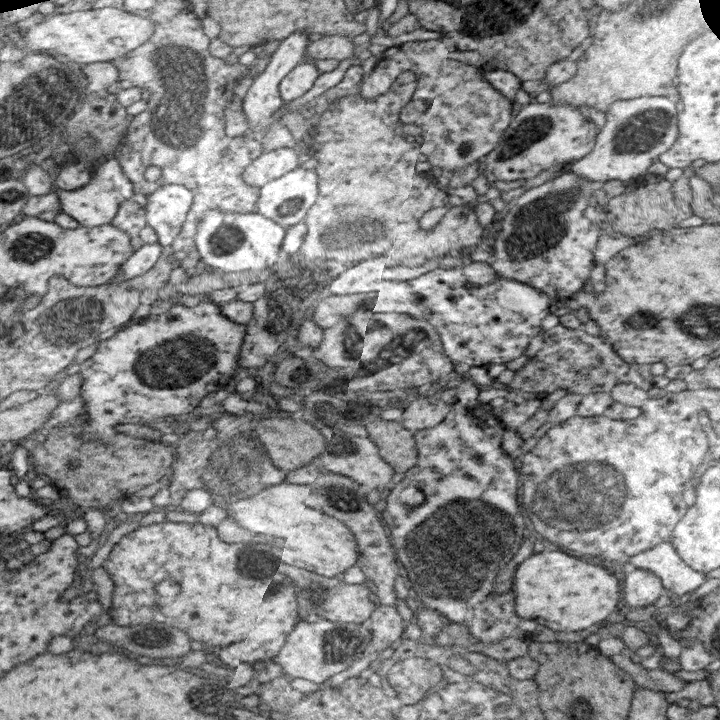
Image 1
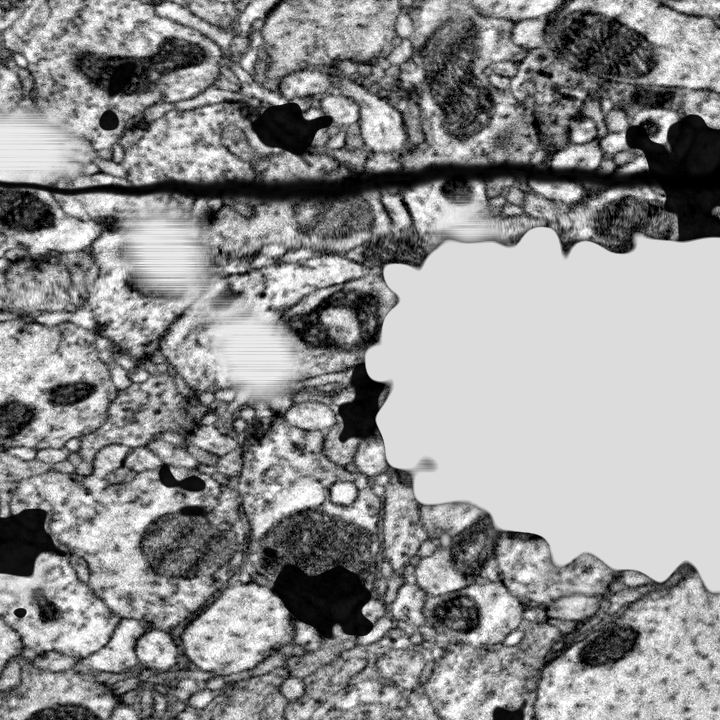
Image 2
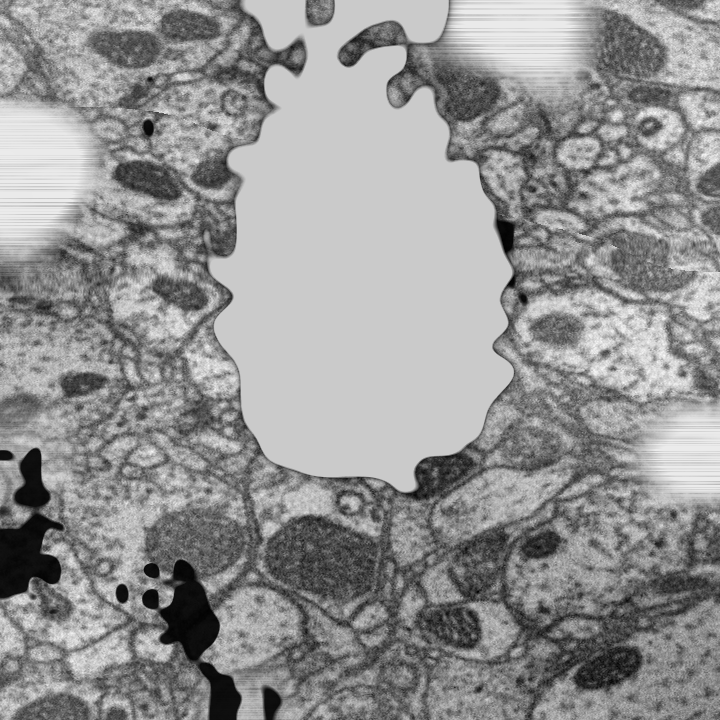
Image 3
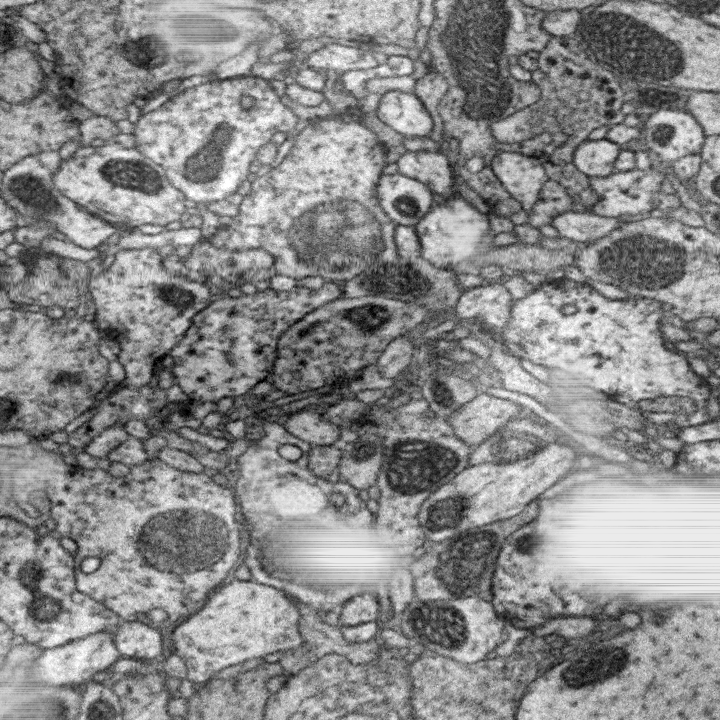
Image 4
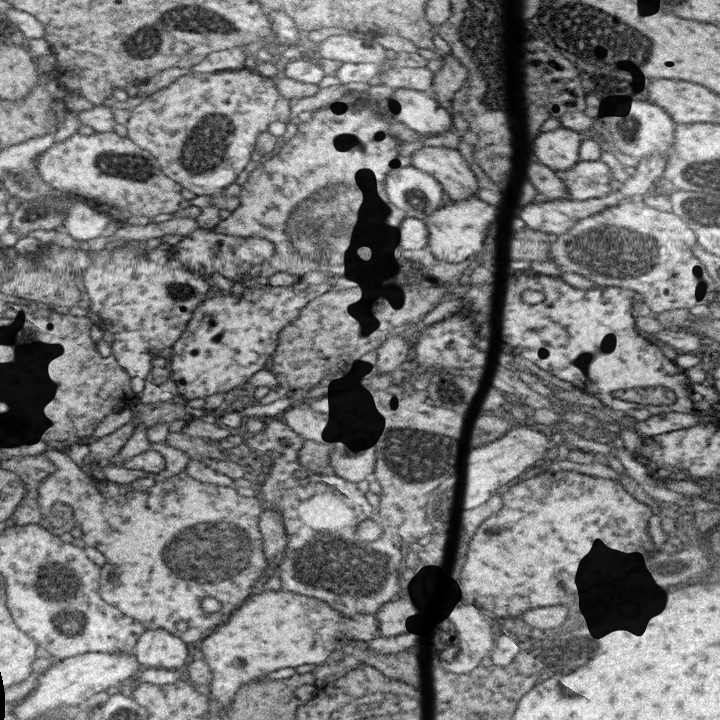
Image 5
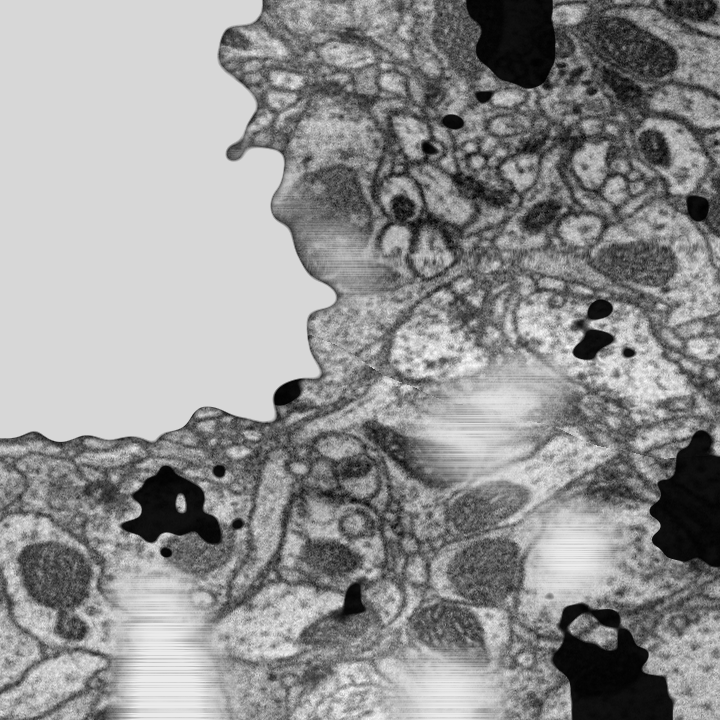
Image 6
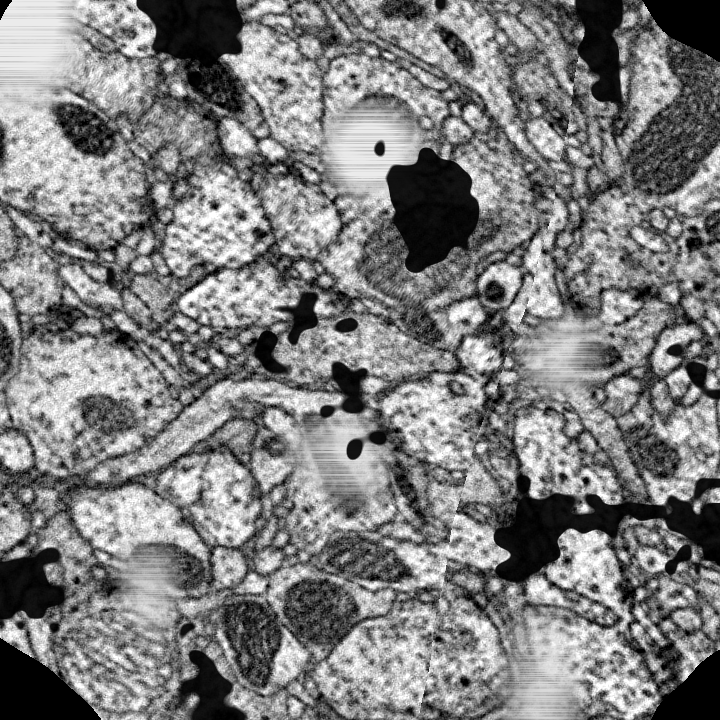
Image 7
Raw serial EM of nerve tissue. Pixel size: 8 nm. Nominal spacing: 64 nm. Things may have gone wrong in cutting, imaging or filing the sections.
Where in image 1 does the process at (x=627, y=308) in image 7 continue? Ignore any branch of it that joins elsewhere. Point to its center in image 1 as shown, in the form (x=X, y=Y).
(x=166, y=210)

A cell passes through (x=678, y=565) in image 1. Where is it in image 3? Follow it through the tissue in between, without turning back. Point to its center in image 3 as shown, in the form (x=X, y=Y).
(x=88, y=664)

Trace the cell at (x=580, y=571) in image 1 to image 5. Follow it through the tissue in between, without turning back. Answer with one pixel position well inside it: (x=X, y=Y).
(x=276, y=630)

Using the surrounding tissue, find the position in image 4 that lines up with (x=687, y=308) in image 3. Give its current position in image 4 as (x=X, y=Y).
(x=673, y=305)

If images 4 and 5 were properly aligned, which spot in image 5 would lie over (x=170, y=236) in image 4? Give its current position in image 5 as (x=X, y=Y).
(x=165, y=227)

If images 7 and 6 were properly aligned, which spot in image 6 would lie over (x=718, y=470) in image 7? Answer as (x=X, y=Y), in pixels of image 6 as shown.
(x=704, y=237)

